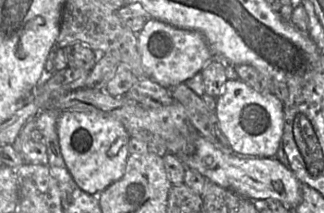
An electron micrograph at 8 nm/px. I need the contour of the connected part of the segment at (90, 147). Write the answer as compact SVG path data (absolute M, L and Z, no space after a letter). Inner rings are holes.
M62 111L56 129L66 167L84 192L97 197L122 178L129 156L130 136L117 119L98 113Z

